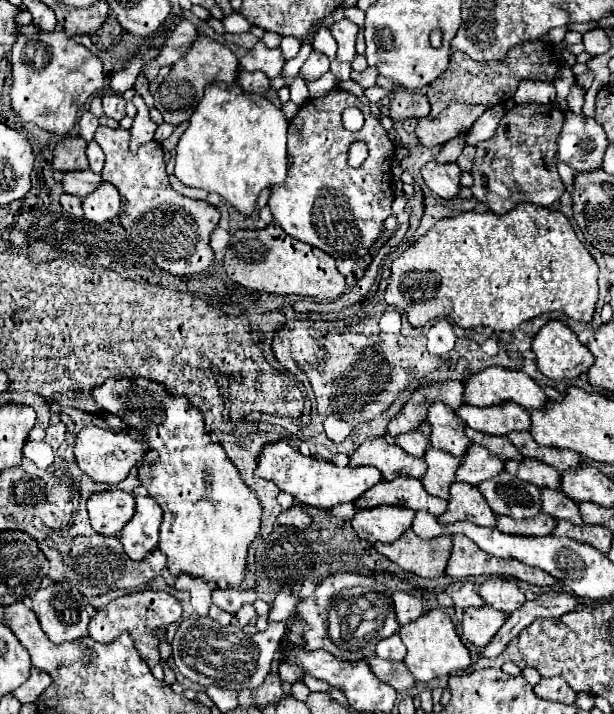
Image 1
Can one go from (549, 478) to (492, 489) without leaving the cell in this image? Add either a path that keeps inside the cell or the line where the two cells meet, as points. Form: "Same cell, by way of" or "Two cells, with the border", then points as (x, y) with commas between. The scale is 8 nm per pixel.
Two cells, with the border (514, 476), (516, 478), (519, 478), (520, 480), (524, 480), (524, 482), (529, 482), (530, 484), (533, 484), (534, 486), (537, 486), (540, 489)

